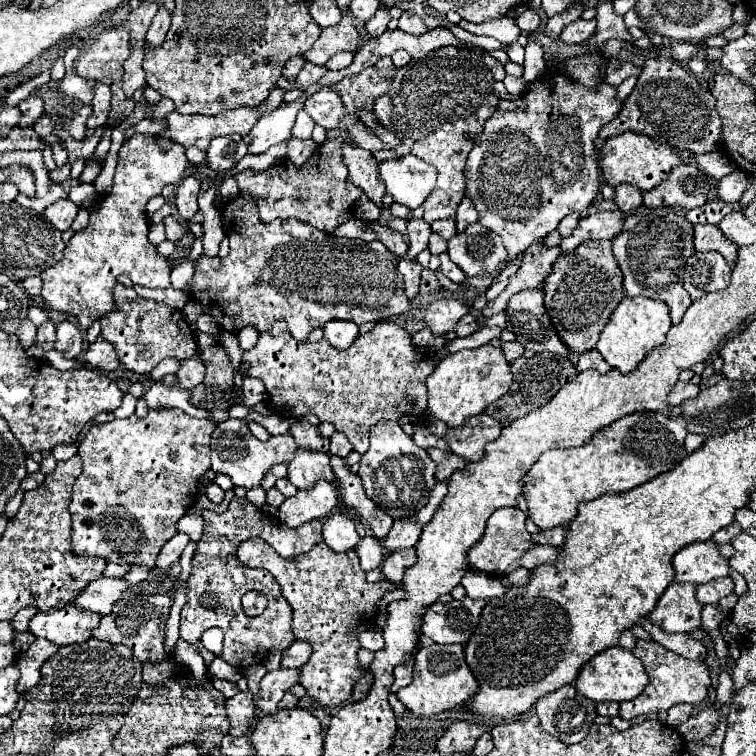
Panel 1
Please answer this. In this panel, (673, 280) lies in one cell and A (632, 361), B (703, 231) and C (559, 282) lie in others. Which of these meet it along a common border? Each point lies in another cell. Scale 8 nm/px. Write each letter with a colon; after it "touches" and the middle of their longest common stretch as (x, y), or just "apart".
A: touches (654, 299)
B: touches (693, 237)
C: touches (618, 267)

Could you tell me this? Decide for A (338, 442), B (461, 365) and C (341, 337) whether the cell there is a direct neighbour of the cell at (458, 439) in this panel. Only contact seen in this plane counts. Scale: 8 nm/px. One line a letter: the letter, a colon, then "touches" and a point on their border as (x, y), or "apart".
A: apart
B: touches (466, 420)
C: apart

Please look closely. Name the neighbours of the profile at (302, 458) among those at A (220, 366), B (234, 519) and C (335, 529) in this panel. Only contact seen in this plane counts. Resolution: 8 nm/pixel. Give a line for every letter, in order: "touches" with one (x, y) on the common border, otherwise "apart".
A: apart
B: apart
C: apart

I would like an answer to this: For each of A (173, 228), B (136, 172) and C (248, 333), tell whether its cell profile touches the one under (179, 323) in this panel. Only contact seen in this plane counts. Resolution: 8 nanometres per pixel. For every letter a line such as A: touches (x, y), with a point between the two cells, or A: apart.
A: apart
B: touches (112, 301)
C: apart

